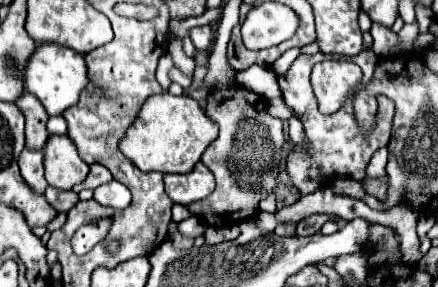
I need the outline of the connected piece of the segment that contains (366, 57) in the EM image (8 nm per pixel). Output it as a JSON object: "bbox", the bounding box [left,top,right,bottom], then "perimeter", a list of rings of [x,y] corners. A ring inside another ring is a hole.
{"bbox":[354,51,378,87],"perimeter":[[[362,51],[360,55],[354,57],[354,63],[362,69],[362,75],[364,75],[358,87],[366,87],[368,81],[372,79],[372,75],[374,75],[374,67],[378,63],[378,57],[374,55],[374,51]]]}

